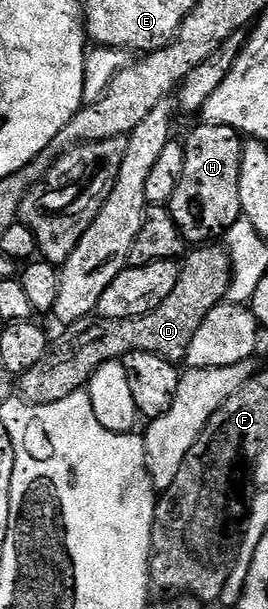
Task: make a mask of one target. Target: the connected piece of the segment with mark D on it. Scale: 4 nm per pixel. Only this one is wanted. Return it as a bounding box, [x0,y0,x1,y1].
[19,243,233,405]

